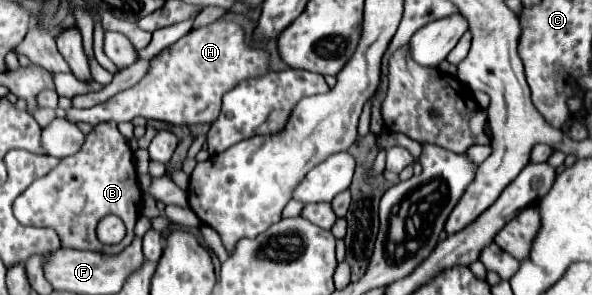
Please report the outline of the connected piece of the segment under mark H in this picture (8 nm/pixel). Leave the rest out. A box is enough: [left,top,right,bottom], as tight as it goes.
[65,20,267,124]

